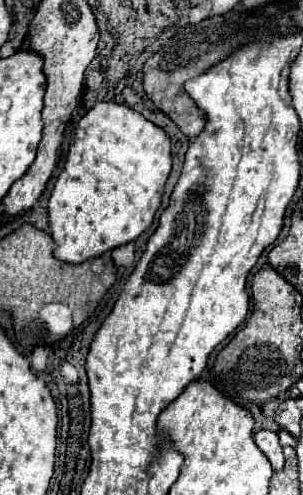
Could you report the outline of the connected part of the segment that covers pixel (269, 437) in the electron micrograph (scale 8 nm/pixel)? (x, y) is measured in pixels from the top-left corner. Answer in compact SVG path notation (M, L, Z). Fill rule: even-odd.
M258 431L258 433L254 433L254 441L260 447L260 451L270 459L274 471L280 471L284 465L284 455L282 455L282 447L278 443L278 433Z

